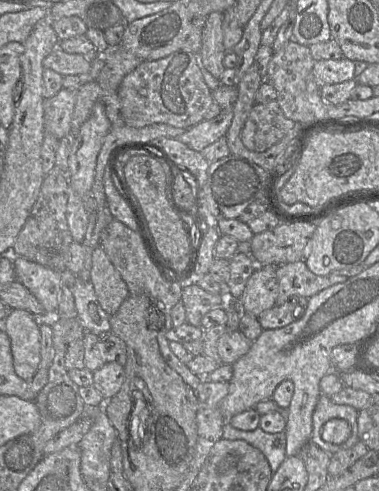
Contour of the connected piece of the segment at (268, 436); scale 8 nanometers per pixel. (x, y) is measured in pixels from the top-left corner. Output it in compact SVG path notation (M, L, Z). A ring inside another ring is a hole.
M229 422L223 426L222 437L225 439L242 439L258 448L266 457L273 474L287 458L286 436L284 432L268 433L258 426L253 431L234 428Z

